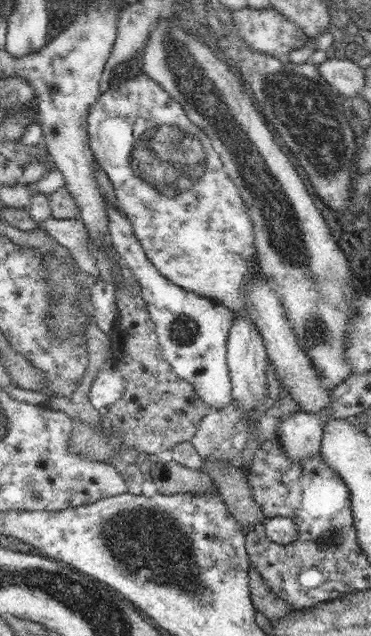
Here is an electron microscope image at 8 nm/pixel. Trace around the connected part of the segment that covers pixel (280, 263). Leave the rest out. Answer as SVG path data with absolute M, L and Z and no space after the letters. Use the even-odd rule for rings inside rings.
M161 17L157 19L157 23L151 25L151 33L145 43L147 45L141 55L141 69L145 71L147 77L157 81L175 101L179 101L185 113L189 115L191 123L201 127L211 139L213 149L221 157L229 179L239 189L239 195L251 217L261 271L267 279L273 279L273 283L279 287L281 291L279 297L283 301L283 307L287 309L287 319L293 323L293 331L299 345L311 357L325 387L335 391L335 387L351 375L349 365L345 365L343 353L345 353L345 331L351 319L355 289L351 287L349 261L345 259L343 251L337 245L335 233L331 231L329 225L331 219L323 217L327 213L317 203L317 197L309 195L295 167L289 163L287 155L277 147L271 131L265 125L267 121L263 121L261 111L257 111L257 103L251 103L251 99L243 93L241 77L233 71L231 63L225 61L213 45L209 45L209 41L205 41L201 35L191 37L183 33L183 29L177 27L175 17Z

